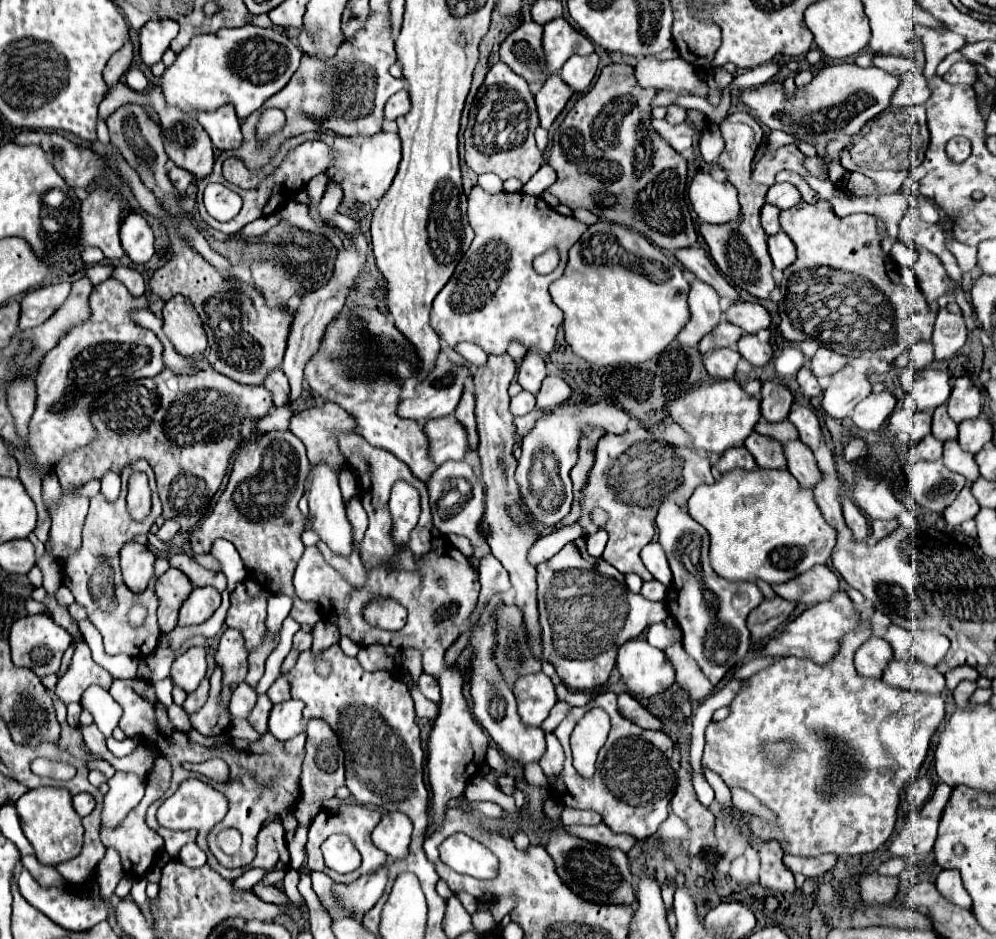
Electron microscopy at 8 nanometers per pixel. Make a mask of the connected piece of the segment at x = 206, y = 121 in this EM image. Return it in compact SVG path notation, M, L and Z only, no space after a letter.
M225 105L217 109L215 113L199 113L199 123L211 137L215 149L219 151L231 151L239 149L243 143L239 119L235 115L235 109L231 105Z

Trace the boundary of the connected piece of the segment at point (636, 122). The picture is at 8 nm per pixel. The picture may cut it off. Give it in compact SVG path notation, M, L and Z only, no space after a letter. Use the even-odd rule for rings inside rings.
M611 63L603 67L597 83L581 95L553 137L547 163L555 169L557 181L547 189L547 193L555 195L559 203L571 209L585 207L601 219L639 231L661 249L675 251L679 247L691 247L697 241L697 233L685 197L687 161L651 127L651 103L655 95L655 89L643 89L635 83L631 65Z

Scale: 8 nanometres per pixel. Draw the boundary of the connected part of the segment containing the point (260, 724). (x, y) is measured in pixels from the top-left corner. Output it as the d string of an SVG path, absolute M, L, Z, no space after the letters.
M259 695L255 707L251 709L251 713L249 713L249 717L247 717L249 725L251 725L259 735L267 733L267 719L269 719L271 707L273 707L273 703L269 701L269 697L267 697L267 695Z

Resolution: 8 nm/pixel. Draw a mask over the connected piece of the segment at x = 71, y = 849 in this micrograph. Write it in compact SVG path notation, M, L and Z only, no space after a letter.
M37 787L27 791L27 795L23 795L15 803L15 807L19 813L21 829L29 843L33 845L35 857L43 865L59 865L81 853L83 847L81 817L87 817L95 809L95 799L89 793L79 793L73 797L65 787Z

